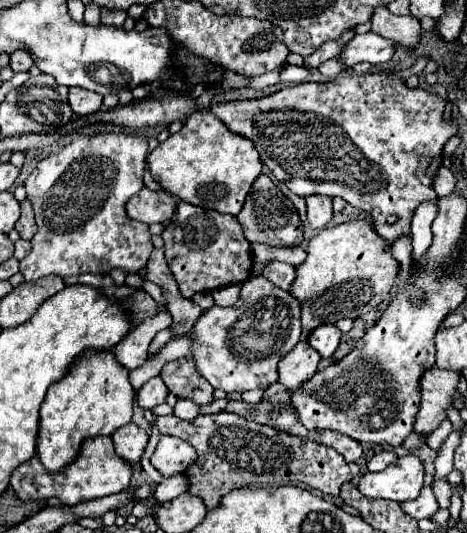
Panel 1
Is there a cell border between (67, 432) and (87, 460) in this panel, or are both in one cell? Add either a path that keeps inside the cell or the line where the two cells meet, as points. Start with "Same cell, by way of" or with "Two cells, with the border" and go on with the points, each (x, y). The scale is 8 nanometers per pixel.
Two cells, with the border (46, 470), (48, 473), (62, 472), (70, 463), (77, 460), (78, 455), (81, 453), (82, 445), (87, 440), (94, 437), (111, 437)

